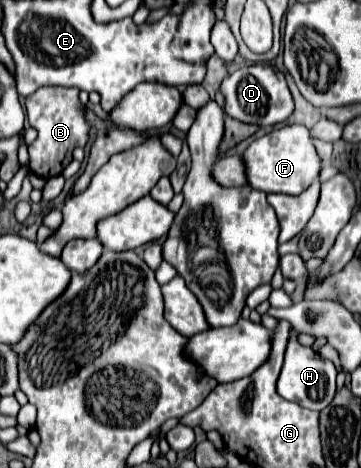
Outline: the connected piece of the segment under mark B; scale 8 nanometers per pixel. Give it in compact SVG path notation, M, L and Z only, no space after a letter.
M42 87L34 95L26 97L28 121L38 129L38 137L28 145L30 169L42 179L56 177L72 161L72 151L84 147L90 137L90 125L84 117L84 105L78 99L78 89L74 87Z

